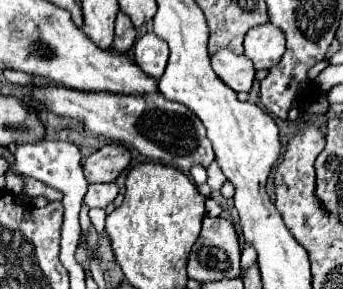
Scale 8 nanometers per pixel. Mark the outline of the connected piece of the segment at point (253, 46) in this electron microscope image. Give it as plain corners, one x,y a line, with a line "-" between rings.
265,23
247,31
243,47
255,69
271,69
275,63
279,63
279,57
283,55
285,37
279,27

